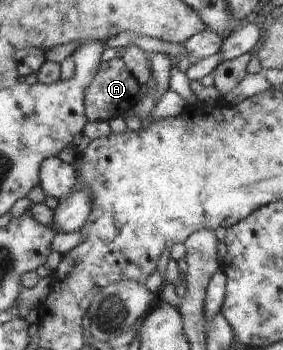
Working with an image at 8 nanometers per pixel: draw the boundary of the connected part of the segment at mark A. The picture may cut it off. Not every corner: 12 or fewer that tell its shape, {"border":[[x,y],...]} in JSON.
{"border":[[123,59],[101,61],[87,118],[110,121],[140,102]]}

